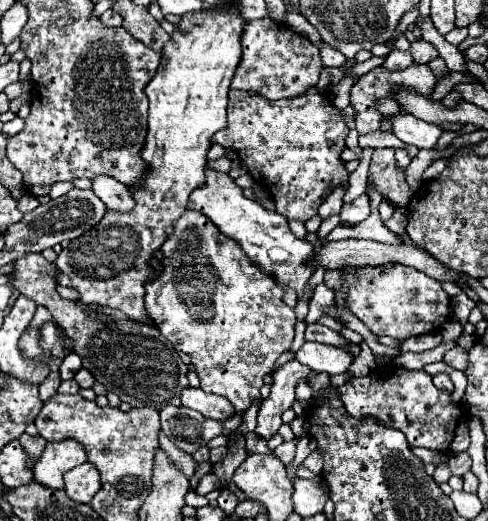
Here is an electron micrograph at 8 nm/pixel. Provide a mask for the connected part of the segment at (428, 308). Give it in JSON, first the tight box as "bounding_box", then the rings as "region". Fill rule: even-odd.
{"bounding_box":[346,264,450,340],"region":[[[402,264],[364,266],[358,268],[356,274],[356,284],[348,288],[346,308],[376,336],[406,340],[410,336],[428,334],[450,318],[450,296],[436,280],[422,276],[416,268]]]}

